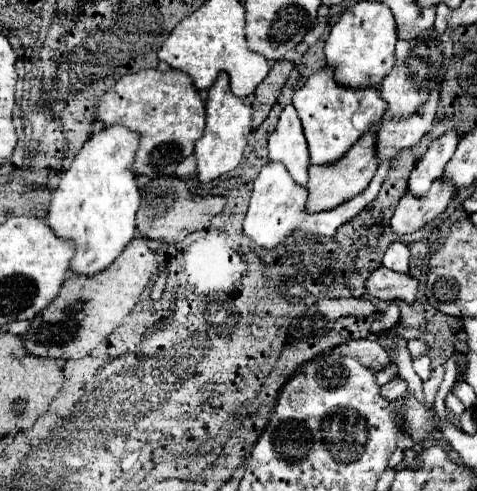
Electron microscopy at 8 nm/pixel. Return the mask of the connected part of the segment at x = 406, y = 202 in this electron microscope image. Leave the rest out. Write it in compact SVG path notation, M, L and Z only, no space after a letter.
M435 180L431 190L423 198L415 198L411 192L399 200L391 224L399 228L399 234L409 234L429 224L433 218L445 212L455 190L451 186L443 186L443 182Z

